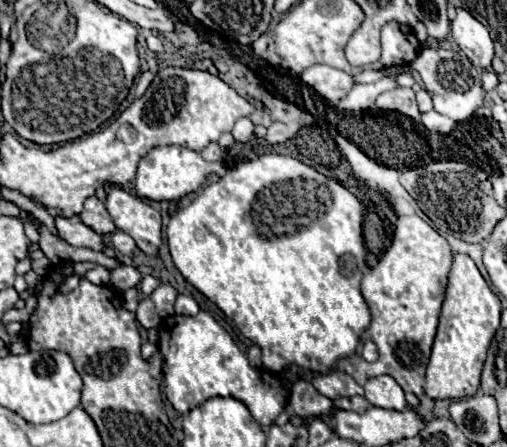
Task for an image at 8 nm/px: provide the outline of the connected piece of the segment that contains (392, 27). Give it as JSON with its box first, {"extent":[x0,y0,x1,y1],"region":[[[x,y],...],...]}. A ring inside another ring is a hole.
{"extent":[369,22,421,70],"region":[[[399,22],[385,24],[385,28],[381,30],[381,48],[383,48],[381,58],[369,68],[377,70],[377,68],[411,64],[421,52],[421,44],[415,38],[413,28]]]}

